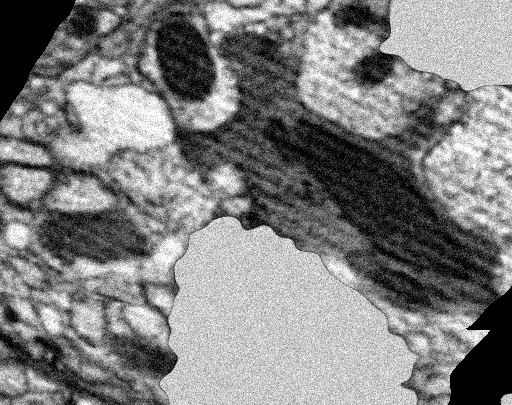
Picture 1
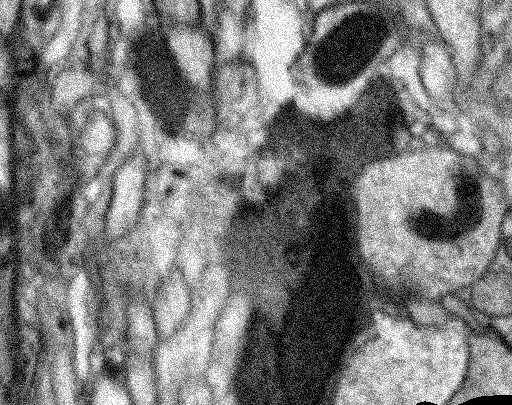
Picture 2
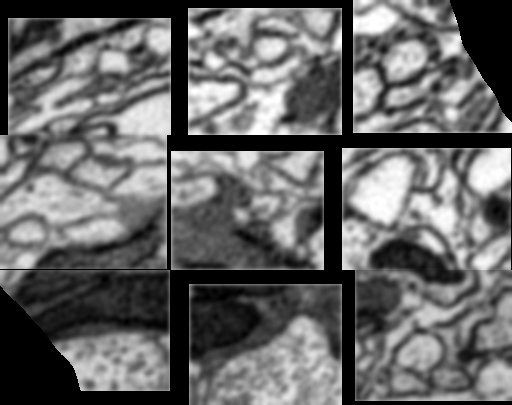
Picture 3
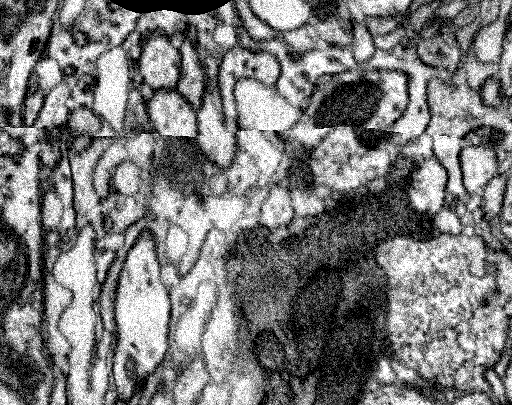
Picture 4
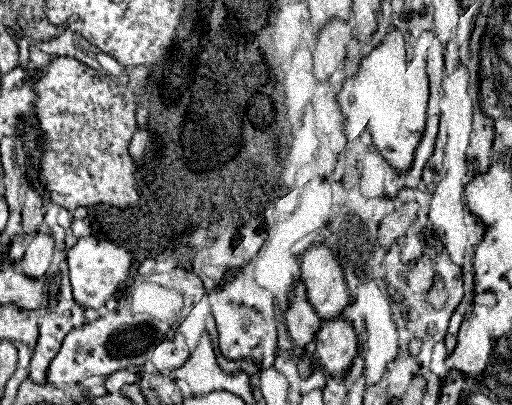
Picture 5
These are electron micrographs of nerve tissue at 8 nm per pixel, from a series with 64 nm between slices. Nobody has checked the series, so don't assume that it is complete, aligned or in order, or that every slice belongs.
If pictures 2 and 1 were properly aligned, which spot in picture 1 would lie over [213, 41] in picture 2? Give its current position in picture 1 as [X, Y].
[86, 173]

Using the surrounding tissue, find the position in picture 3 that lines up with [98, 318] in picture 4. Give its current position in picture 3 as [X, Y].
[124, 87]

